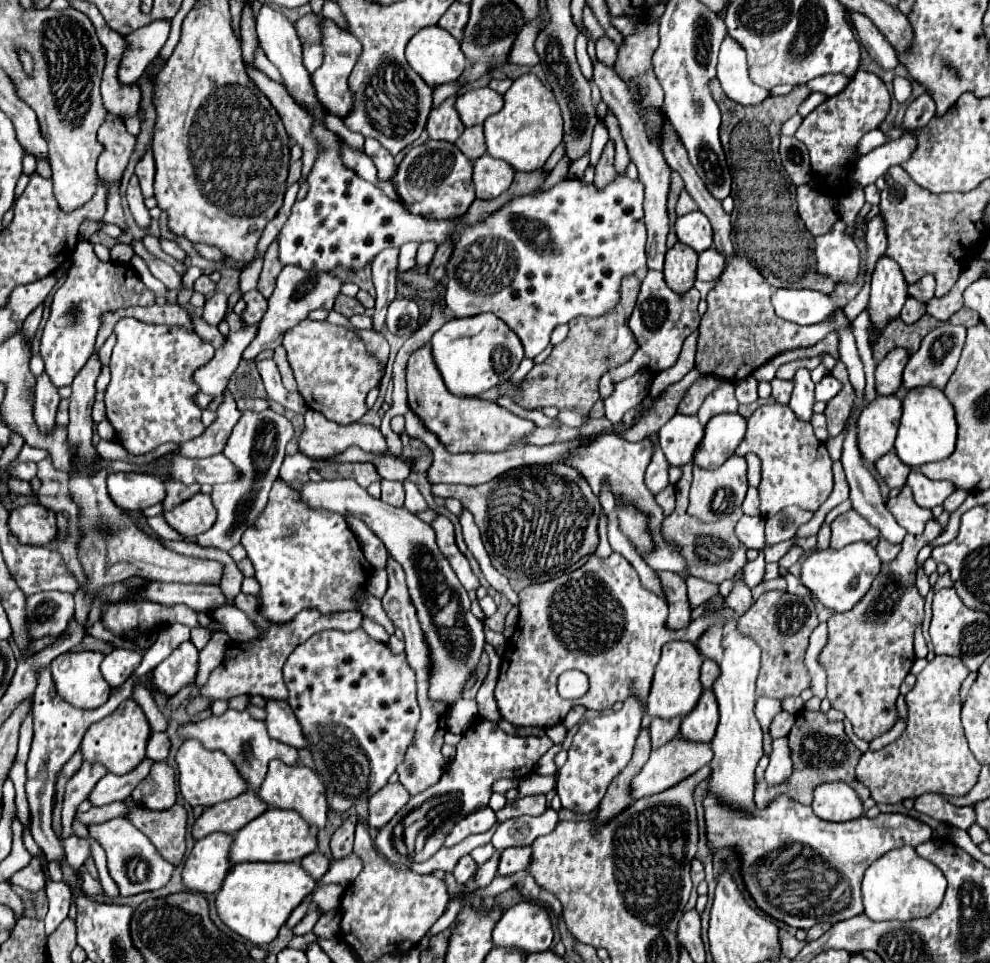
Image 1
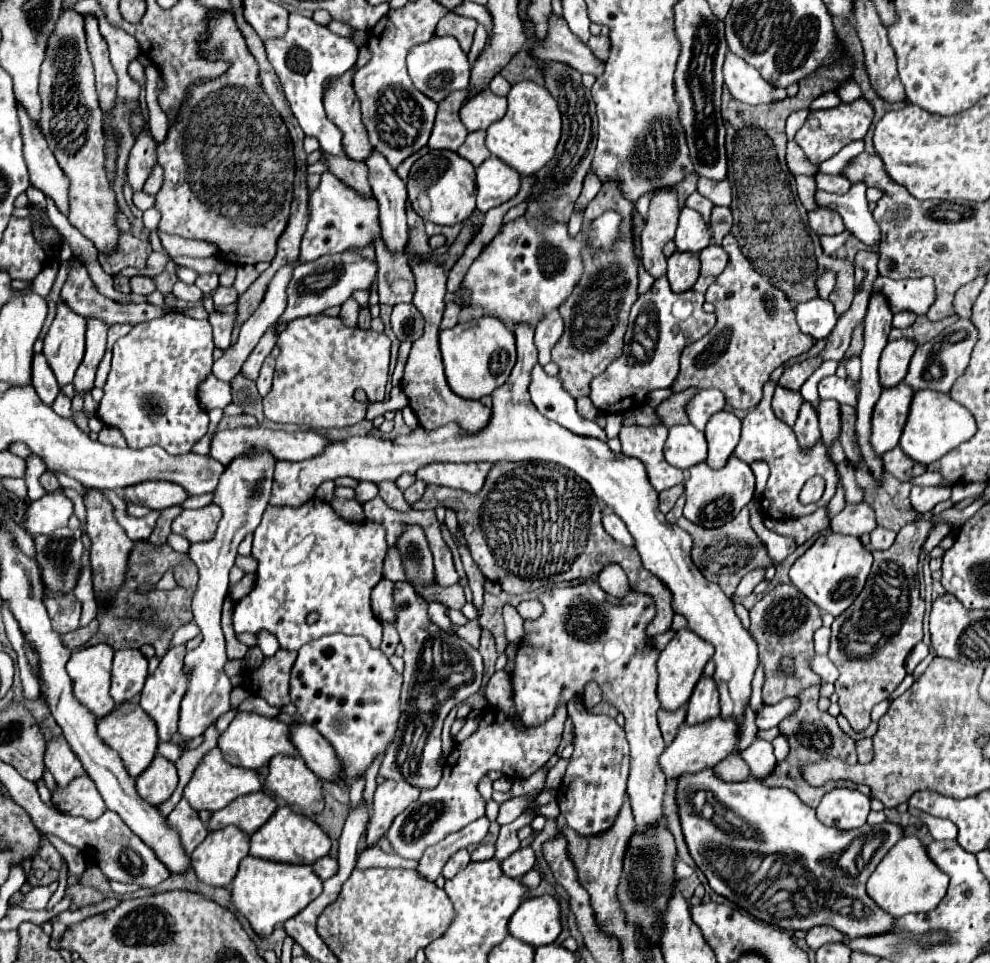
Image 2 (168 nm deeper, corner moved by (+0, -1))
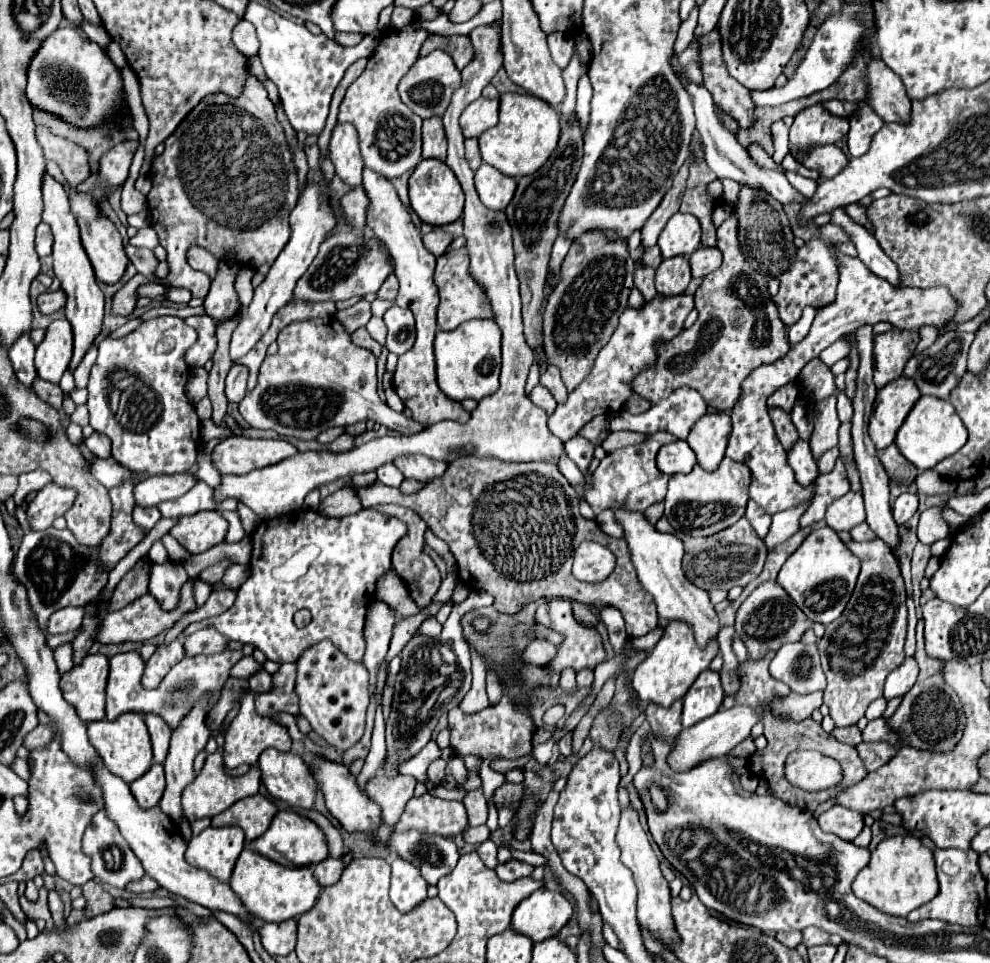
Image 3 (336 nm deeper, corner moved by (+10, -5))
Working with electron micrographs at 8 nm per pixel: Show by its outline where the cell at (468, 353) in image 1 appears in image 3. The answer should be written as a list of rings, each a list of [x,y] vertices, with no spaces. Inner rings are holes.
[[[469,320],[453,332],[439,332],[435,338],[437,382],[451,400],[485,398],[499,386],[501,370],[501,330],[493,320]]]

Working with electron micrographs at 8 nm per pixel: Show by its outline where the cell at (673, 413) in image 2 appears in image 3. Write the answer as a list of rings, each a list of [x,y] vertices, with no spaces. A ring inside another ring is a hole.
[[[613,432],[601,446],[603,450],[609,454],[613,450],[619,450],[619,448],[625,448],[625,446],[631,446],[631,444],[639,444],[645,440],[645,434],[633,434],[633,432]]]

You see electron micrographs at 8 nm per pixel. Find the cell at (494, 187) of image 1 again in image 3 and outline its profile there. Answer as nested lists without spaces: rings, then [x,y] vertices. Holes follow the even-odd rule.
[[[481,164],[475,172],[475,188],[481,202],[491,210],[505,210],[511,202],[517,180],[511,176],[501,174],[497,168],[489,164]]]

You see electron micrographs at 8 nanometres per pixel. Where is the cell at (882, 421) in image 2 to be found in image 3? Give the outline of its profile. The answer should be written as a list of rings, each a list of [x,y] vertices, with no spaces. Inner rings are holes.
[[[897,378],[877,392],[875,410],[869,422],[869,436],[875,442],[877,450],[893,444],[897,430],[903,420],[921,398],[921,392],[913,378]]]

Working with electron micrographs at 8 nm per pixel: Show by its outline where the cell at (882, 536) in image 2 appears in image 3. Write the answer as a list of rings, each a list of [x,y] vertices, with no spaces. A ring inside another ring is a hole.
[[[867,522],[857,524],[853,530],[849,530],[849,534],[853,540],[873,540],[875,538],[875,534],[873,534],[873,530],[869,530]]]

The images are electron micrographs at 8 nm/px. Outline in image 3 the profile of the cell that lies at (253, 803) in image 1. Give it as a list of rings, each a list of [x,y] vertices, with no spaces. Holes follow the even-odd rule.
[[[255,794],[245,800],[235,802],[225,812],[217,814],[213,818],[213,826],[239,826],[245,832],[247,842],[257,840],[271,824],[273,816],[277,814],[275,802],[271,802],[267,796]]]

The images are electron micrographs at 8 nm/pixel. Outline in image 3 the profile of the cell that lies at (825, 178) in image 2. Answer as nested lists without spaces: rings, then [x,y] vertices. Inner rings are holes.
[[[787,172],[785,174],[787,176],[787,180],[791,182],[791,186],[795,188],[795,190],[799,190],[805,198],[811,198],[813,194],[815,194],[815,190],[817,190],[817,186],[819,186],[819,182],[813,182],[813,180],[807,180],[807,178],[803,178],[803,176],[799,176],[799,174],[795,174],[795,172]]]

